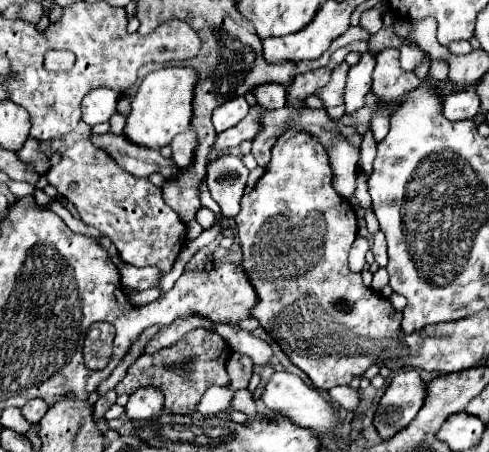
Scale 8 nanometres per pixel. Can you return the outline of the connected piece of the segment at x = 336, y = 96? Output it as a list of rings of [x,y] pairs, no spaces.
[[[347,62],[339,64],[339,66],[333,70],[333,74],[331,74],[331,82],[329,82],[327,86],[323,86],[321,90],[317,90],[315,96],[323,102],[325,108],[343,104],[343,88],[345,88],[347,70],[349,70],[349,64],[347,64]]]

